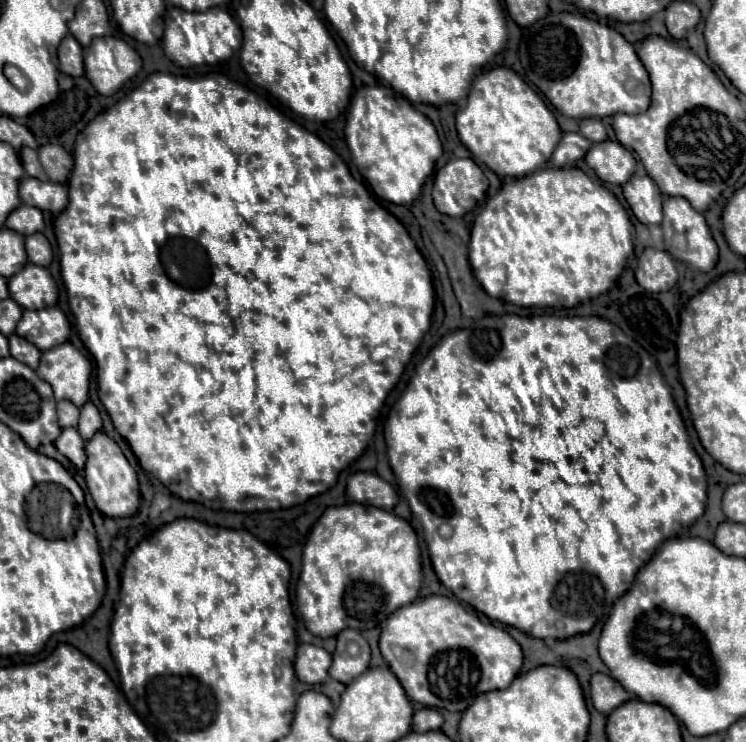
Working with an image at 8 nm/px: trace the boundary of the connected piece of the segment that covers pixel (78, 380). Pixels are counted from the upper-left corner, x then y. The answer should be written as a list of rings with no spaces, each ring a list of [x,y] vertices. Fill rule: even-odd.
[[[66,341],[42,353],[36,373],[52,385],[56,401],[68,399],[78,407],[88,401],[90,361],[72,343]]]

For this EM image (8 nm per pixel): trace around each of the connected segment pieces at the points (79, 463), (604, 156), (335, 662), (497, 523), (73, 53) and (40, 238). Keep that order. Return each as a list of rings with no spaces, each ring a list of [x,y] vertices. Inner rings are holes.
[[[62,429],[60,437],[54,441],[56,449],[66,455],[80,471],[84,469],[86,463],[86,453],[84,453],[84,441],[76,429]]]
[[[618,141],[594,143],[586,153],[586,163],[602,181],[616,185],[626,183],[636,167],[634,155]]]
[[[344,629],[344,633],[338,633],[336,641],[338,643],[332,657],[332,669],[328,673],[332,679],[348,685],[368,669],[370,647],[356,629]]]
[[[490,315],[484,325],[446,335],[416,367],[406,393],[391,409],[384,429],[390,467],[394,475],[398,469],[398,487],[420,521],[434,573],[458,599],[470,603],[492,621],[522,629],[540,639],[566,639],[588,633],[606,615],[616,595],[620,597],[630,589],[636,571],[654,557],[658,545],[680,529],[690,527],[704,513],[706,473],[702,461],[688,441],[684,421],[656,361],[610,321],[600,317]],[[442,525],[450,525],[452,535],[440,535]]]
[[[66,35],[58,47],[58,59],[60,59],[60,71],[70,77],[84,75],[84,63],[82,63],[82,47],[72,37]]]
[[[32,233],[26,237],[26,253],[28,253],[28,259],[36,265],[44,265],[48,267],[50,261],[52,261],[52,249],[50,249],[50,243],[48,239],[42,235],[42,233]]]

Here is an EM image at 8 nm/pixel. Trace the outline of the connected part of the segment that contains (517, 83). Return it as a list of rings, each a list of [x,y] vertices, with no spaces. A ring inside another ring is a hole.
[[[494,67],[474,77],[466,105],[456,115],[456,129],[474,159],[488,165],[500,177],[524,177],[544,167],[562,137],[546,103],[506,67]]]

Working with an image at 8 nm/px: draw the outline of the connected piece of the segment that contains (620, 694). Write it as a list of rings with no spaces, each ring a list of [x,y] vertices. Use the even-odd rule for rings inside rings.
[[[594,673],[590,677],[590,699],[600,713],[608,715],[612,709],[632,699],[632,695],[622,685],[618,685],[610,675]]]

